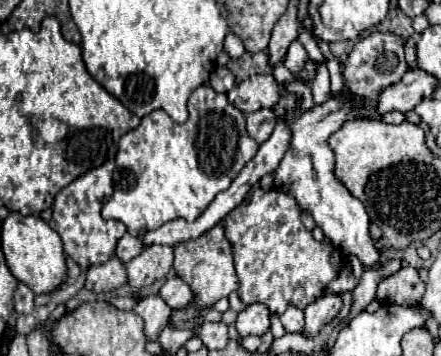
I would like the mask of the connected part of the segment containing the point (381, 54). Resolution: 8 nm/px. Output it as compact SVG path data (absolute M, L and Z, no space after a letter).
M371 33L369 37L355 43L343 65L343 83L353 99L363 103L365 107L377 107L379 95L385 87L395 85L407 71L403 39L395 33Z

